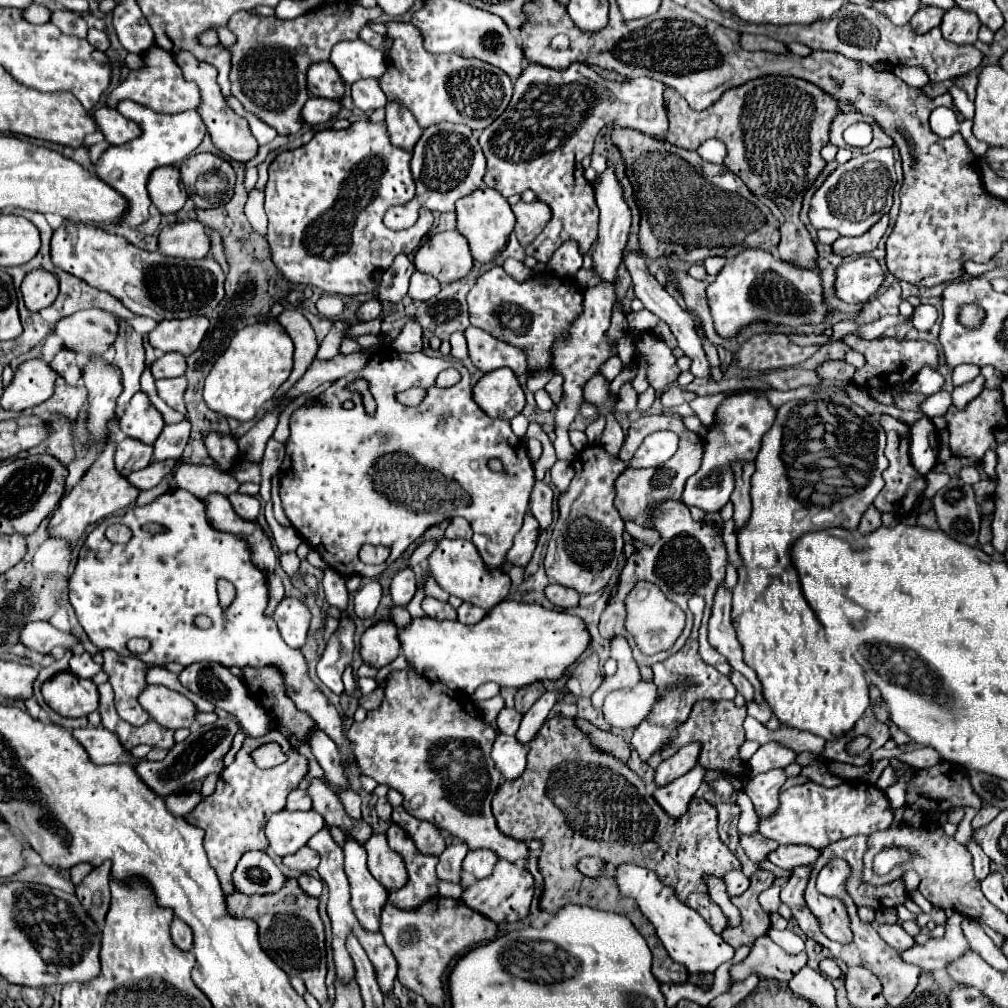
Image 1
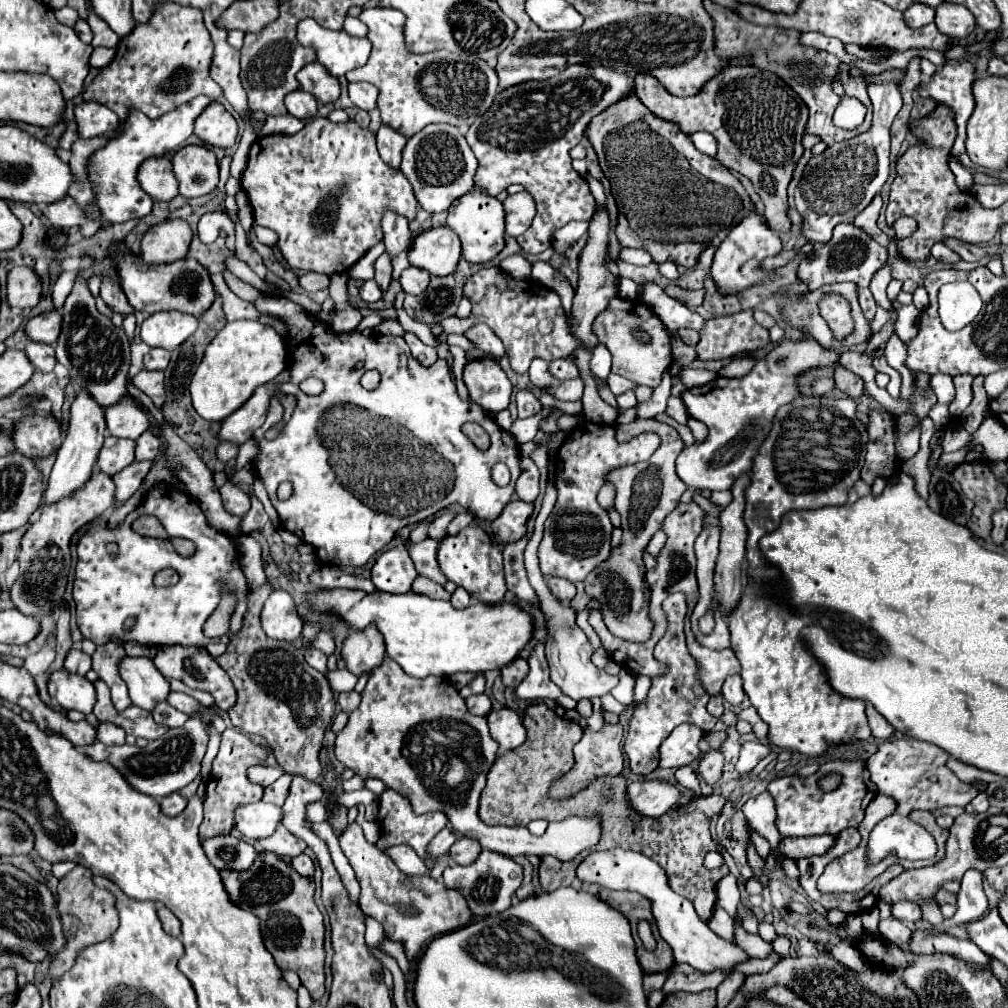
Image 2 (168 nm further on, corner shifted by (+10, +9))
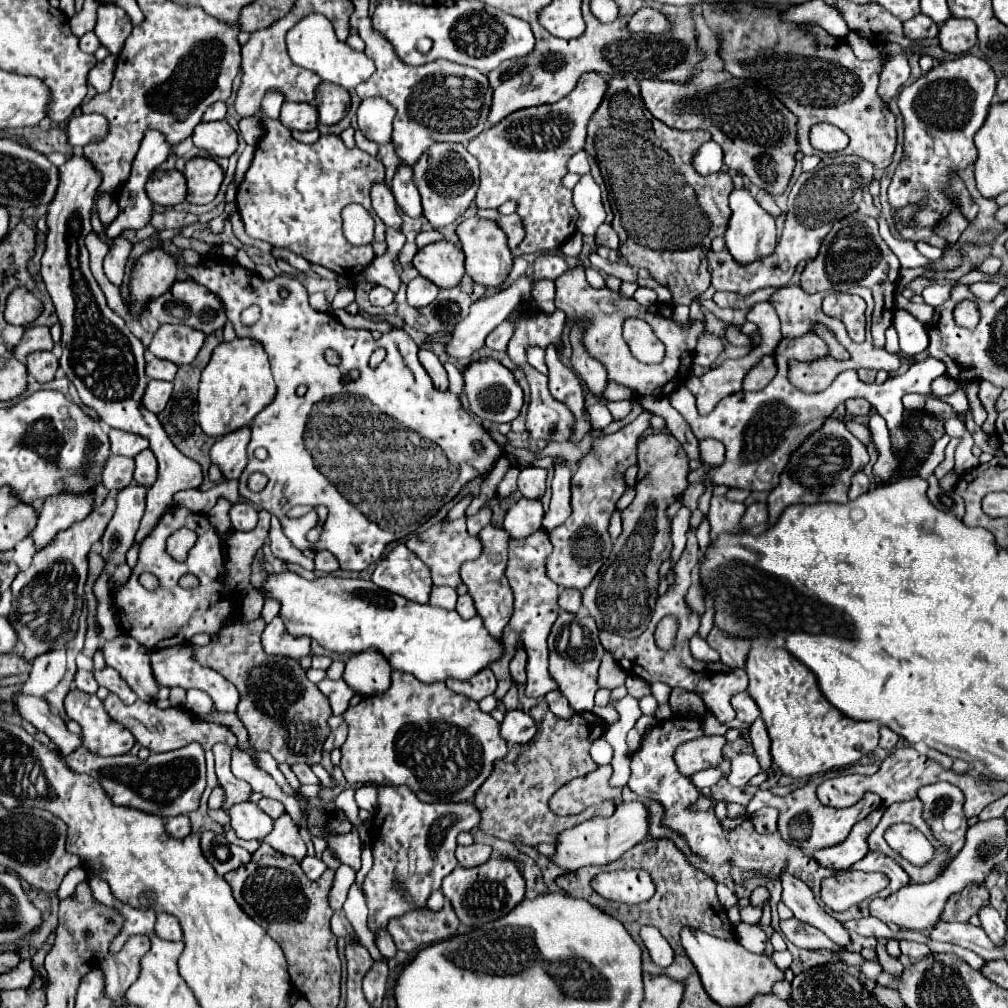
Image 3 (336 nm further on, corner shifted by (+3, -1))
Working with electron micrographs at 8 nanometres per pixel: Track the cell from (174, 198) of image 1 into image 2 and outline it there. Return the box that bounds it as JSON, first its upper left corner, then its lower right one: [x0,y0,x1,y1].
[137,157,179,201]

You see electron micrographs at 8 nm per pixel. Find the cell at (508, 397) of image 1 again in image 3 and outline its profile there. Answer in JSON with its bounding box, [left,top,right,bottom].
[464,359,524,423]

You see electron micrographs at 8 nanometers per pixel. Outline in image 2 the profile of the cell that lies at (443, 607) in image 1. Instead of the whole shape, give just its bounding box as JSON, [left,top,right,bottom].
[413,575,449,601]

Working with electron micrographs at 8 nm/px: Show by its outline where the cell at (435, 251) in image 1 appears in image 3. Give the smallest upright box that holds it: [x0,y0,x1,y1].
[414,239,464,289]

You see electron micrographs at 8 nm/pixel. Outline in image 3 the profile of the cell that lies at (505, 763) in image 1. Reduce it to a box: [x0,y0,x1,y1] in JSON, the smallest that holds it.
[500,711,536,745]

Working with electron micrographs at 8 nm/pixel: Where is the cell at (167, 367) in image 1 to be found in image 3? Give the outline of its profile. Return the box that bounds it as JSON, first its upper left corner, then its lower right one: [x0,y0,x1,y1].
[146,359,178,381]

